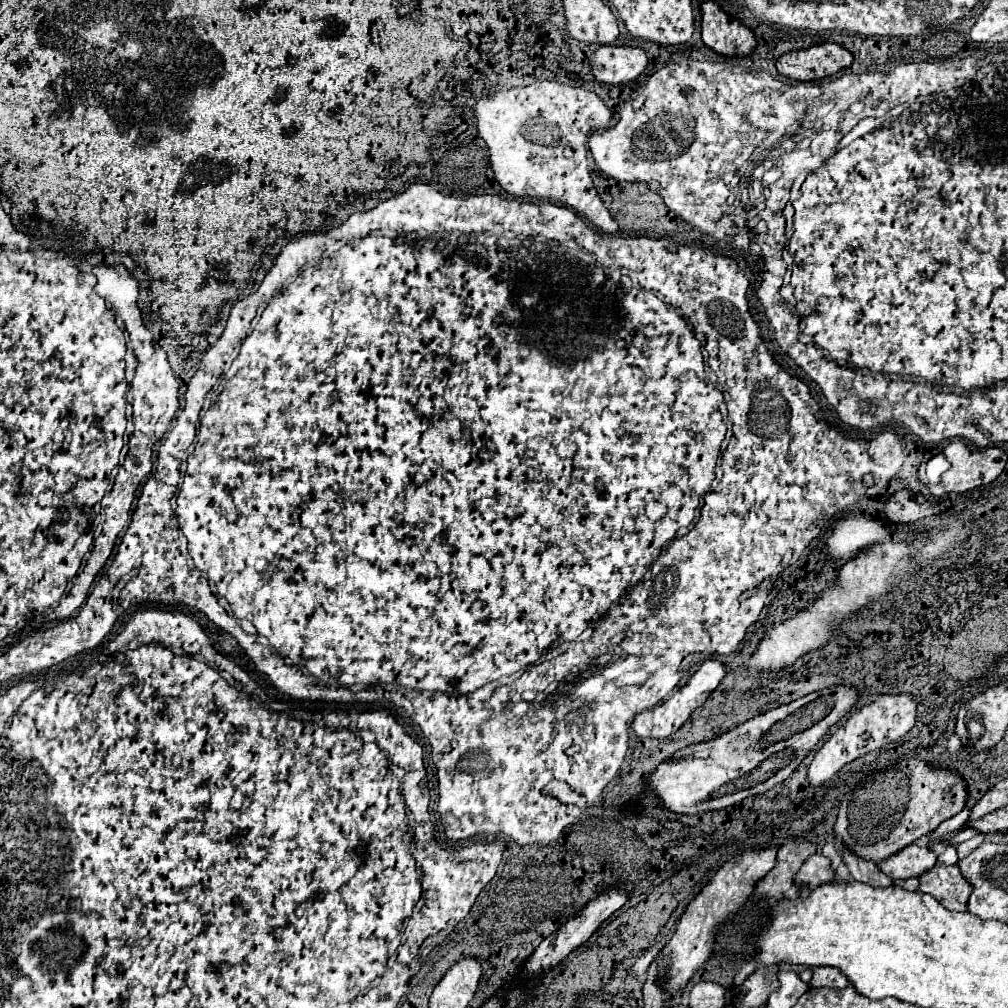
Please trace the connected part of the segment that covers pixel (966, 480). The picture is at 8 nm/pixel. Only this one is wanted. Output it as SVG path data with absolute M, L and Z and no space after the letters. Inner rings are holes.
M958 440L958 442L950 442L946 446L944 454L948 456L950 470L942 474L942 480L938 484L932 485L929 483L925 463L922 463L919 467L918 477L921 482L928 486L928 490L930 490L932 496L942 496L942 494L948 494L948 492L960 492L962 494L966 490L990 484L990 482L994 482L1000 476L1000 472L1006 466L1006 452L1002 448L980 448L980 450L974 450L974 448L968 448L964 442Z

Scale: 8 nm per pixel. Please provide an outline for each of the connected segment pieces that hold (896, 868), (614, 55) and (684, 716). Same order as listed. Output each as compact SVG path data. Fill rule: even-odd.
M910 844L898 854L886 858L886 862L878 864L878 868L892 880L918 878L932 866L936 866L934 852L928 846L918 846L918 844Z
M600 46L590 56L596 80L610 86L624 86L642 76L648 66L646 52L630 46Z
M706 660L706 662L690 676L690 680L688 680L680 690L676 690L662 706L656 706L656 708L652 708L652 710L646 710L646 712L638 714L638 716L634 718L634 722L632 722L632 730L634 730L636 736L640 736L640 738L668 738L670 734L674 734L674 732L690 718L690 714L692 714L698 706L702 706L702 704L706 702L706 698L710 696L710 692L722 682L724 676L726 676L726 668L724 668L722 662L718 662L718 660Z

